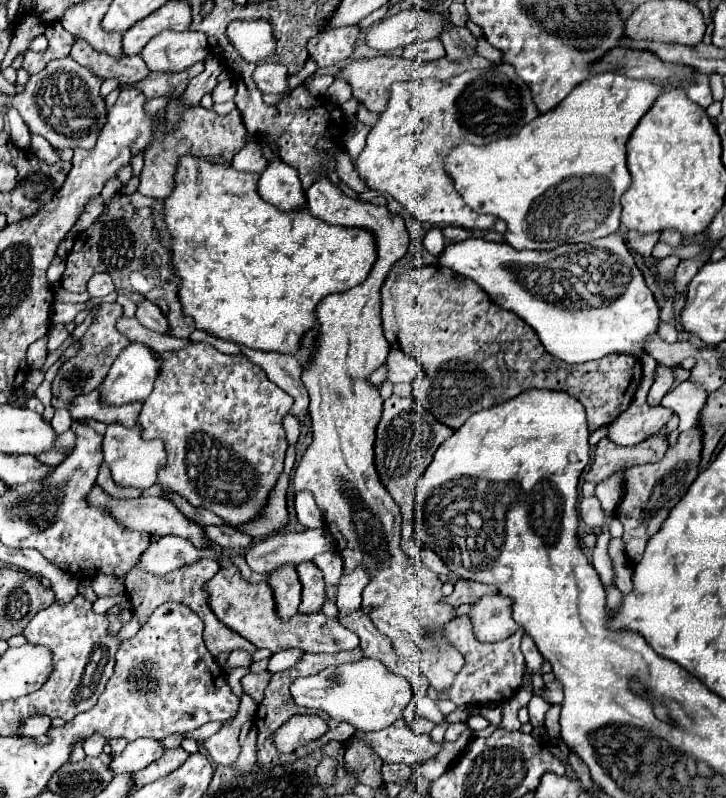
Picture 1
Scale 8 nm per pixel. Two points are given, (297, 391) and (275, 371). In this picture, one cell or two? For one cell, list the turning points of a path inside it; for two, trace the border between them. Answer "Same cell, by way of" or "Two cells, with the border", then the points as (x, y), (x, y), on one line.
Same cell, by way of (285, 382)

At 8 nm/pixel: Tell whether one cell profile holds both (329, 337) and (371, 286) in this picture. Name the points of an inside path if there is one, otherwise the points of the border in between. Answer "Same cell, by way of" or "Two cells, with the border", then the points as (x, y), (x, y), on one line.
Same cell, by way of (337, 327), (356, 296)

